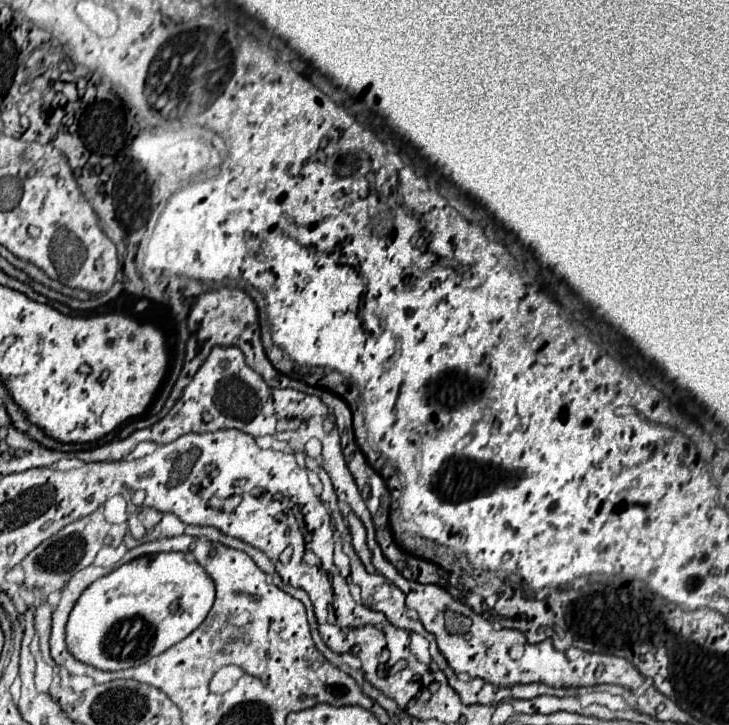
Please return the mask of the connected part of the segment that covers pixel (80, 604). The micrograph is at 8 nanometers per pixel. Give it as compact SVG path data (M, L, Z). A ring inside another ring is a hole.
M182 552L140 556L94 580L74 604L66 624L68 652L98 670L140 666L194 632L214 604L214 584Z

